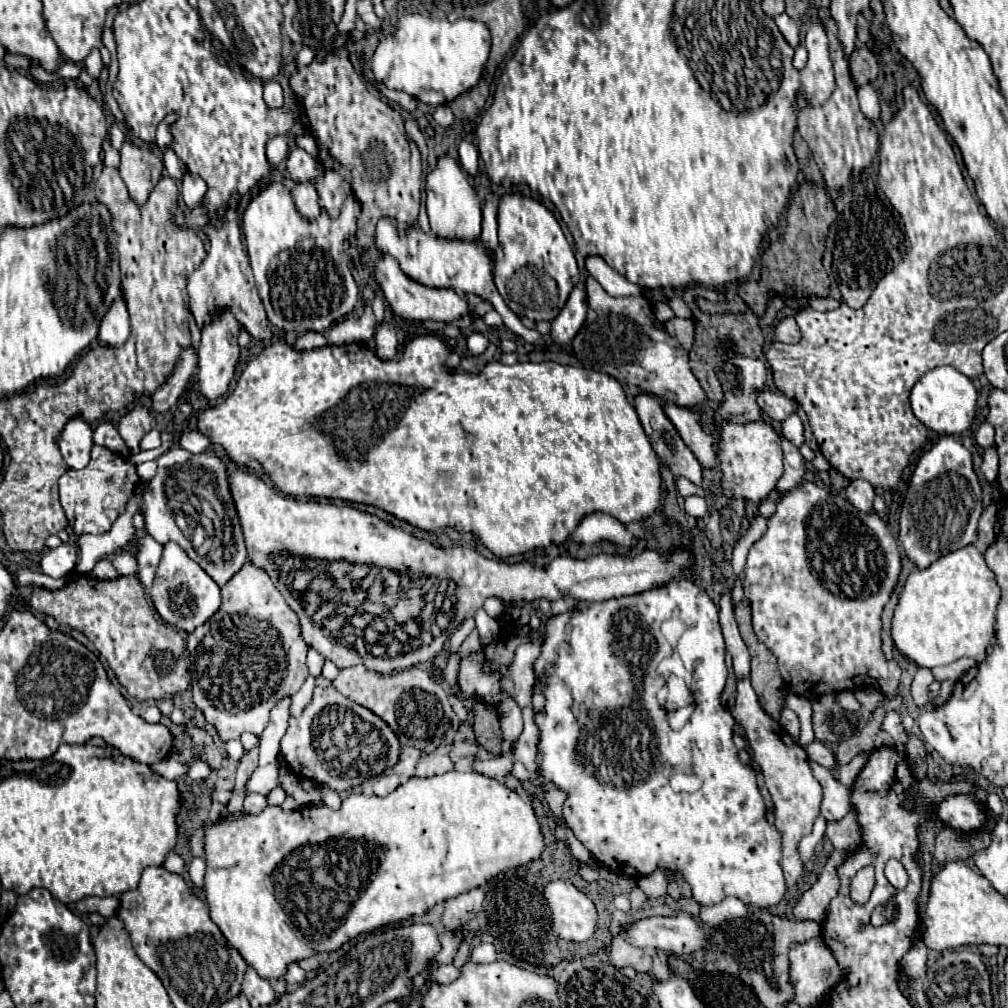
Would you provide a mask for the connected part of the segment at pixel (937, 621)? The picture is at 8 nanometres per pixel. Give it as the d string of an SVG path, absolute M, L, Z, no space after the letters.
M962 547L934 561L924 571L912 571L900 593L892 619L896 647L920 667L948 665L960 657L982 661L994 637L1000 587L984 555L974 547Z

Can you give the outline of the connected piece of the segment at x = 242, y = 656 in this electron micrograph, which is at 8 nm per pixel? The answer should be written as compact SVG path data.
M246 561L242 569L222 587L222 605L202 627L188 637L190 653L190 685L196 707L202 709L208 723L218 729L220 739L226 743L238 739L240 733L250 731L260 735L270 719L270 709L284 695L294 695L308 677L306 651L308 645L300 635L300 623L296 613L288 607L282 593L274 587L266 571Z

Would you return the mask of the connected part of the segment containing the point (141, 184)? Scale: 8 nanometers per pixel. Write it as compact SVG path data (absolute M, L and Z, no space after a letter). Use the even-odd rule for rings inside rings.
M124 143L120 155L120 177L128 189L128 195L134 199L134 203L144 205L150 191L162 177L162 159L156 157L152 151L144 151L130 143Z

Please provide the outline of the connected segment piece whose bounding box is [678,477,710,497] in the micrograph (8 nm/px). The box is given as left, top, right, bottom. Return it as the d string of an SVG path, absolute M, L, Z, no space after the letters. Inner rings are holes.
M680 477L680 479L678 479L678 491L682 493L682 497L690 497L690 495L708 497L708 495L710 495L710 491L702 491L702 489L698 489L694 483L690 483L690 481L688 481L688 479L684 479L684 477Z

